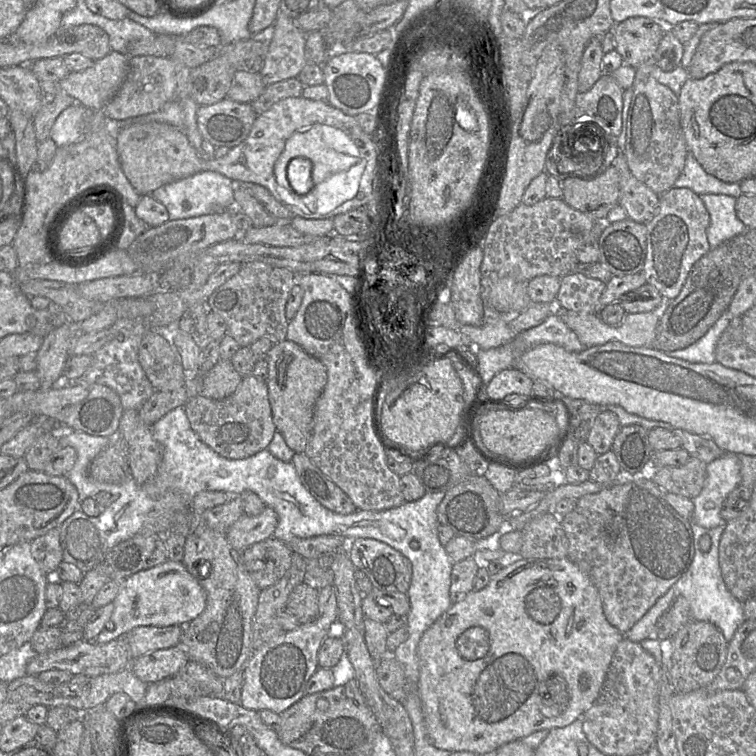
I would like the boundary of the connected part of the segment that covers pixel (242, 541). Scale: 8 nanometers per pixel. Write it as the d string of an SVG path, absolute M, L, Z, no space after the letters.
M266 506L259 515L242 515L227 531L226 537L231 547L239 552L249 546L272 538L278 524L274 509Z

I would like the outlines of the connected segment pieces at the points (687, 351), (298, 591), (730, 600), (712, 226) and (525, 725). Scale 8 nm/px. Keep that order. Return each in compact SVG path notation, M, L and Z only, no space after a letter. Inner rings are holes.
M724 312L717 322L699 340L683 349L664 352L667 356L690 363L713 364L716 362L715 350L722 333L730 325L729 312Z
M301 583L289 594L286 607L296 616L299 625L308 624L318 617L318 600L319 590Z
M696 523L691 524L694 542L694 557L687 571L672 586L676 595L684 596L690 605L690 617L696 621L707 621L716 625L729 642L746 620L743 612L743 603L737 600L728 590L723 580L719 564L719 543L724 530L724 524L712 529L706 529ZM703 535L711 538L711 547L707 552L700 548L700 538Z
M723 194L699 196L710 216L707 238L711 249L746 231L747 227L736 216L737 198Z
M568 557L521 559L503 567L496 575L490 577L486 587L481 590L472 590L463 599L452 604L420 638L417 646L419 661L417 692L422 704L429 742L436 748L451 753L466 751L486 754L533 732L561 728L571 724L581 718L597 699L614 652L623 638L624 634L606 619L597 588Z

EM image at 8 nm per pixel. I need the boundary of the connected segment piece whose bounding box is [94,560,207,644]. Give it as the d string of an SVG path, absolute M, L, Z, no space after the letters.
M167 560L160 565L134 573L120 582L110 618L113 630L103 629L94 643L109 643L120 636L126 636L139 626L186 625L203 612L206 603L207 595L204 588L187 571L184 564Z

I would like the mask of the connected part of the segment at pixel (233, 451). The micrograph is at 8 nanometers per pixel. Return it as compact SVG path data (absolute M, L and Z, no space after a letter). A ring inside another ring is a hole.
M252 374L243 377L235 392L227 398L209 399L197 395L189 398L183 407L200 440L227 459L244 459L268 448L276 431L267 383Z

